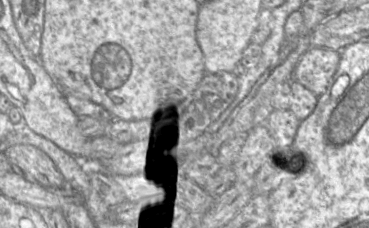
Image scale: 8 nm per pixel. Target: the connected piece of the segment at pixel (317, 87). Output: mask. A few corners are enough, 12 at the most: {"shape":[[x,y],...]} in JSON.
{"shape":[[310,47],[293,80],[319,97],[336,73],[340,51]]}

